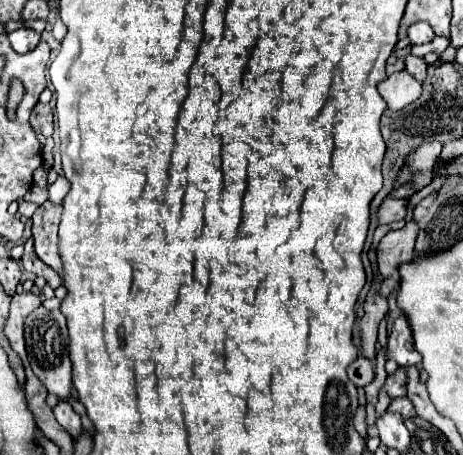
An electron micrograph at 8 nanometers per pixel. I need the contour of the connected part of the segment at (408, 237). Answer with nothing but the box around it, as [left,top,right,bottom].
[378,221,418,297]

